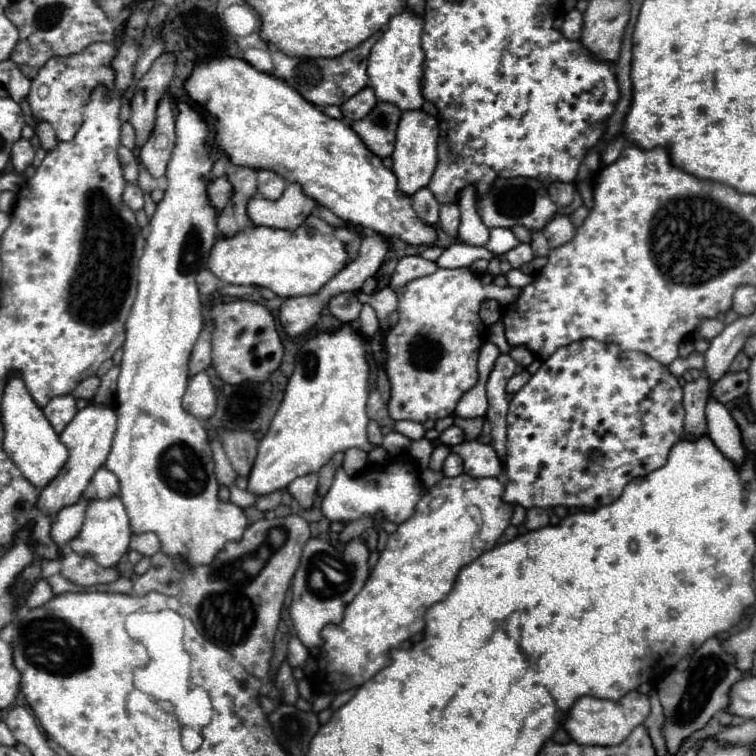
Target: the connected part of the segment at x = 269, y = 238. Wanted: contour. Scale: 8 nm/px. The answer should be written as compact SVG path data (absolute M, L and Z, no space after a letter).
M307 216L307 226L277 230L253 226L233 238L219 238L207 260L207 268L225 284L253 284L271 288L281 298L317 294L347 264L347 250L335 238L335 228L317 216Z

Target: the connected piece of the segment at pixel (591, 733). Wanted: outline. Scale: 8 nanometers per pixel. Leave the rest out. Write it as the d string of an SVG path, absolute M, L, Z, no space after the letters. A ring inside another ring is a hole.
M637 690L629 692L621 700L599 700L593 696L581 696L575 700L575 704L567 712L567 720L563 722L563 728L577 744L593 744L593 746L615 746L621 744L633 728L641 726L649 714L649 698Z

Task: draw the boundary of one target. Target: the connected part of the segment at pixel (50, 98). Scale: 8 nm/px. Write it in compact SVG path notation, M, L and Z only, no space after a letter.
M95 42L87 46L79 54L71 56L55 56L45 62L45 66L39 70L39 74L31 80L31 92L29 92L29 106L33 110L33 116L37 122L45 120L51 122L55 128L57 140L67 142L73 140L75 132L79 130L83 118L81 110L89 102L89 96L97 84L113 86L115 74L111 70L111 60L115 58L115 46L107 42Z

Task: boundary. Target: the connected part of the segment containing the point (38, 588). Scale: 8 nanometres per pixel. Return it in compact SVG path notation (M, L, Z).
M39 580L39 582L35 584L35 588L31 590L29 598L25 600L25 606L27 606L29 610L31 610L31 608L39 608L39 606L43 606L47 600L51 600L51 596L53 596L51 586L49 586L45 580Z

